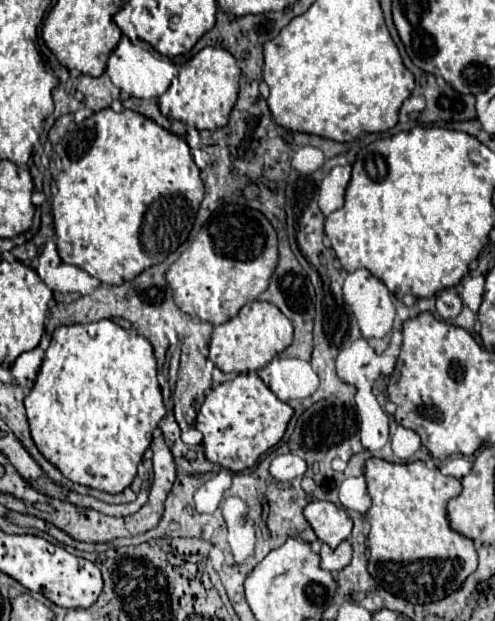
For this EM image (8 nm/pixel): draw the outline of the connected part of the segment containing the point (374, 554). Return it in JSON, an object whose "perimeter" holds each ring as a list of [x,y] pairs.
{"perimeter":[[[375,457],[367,461],[365,481],[367,481],[369,495],[373,499],[373,505],[365,515],[365,521],[371,525],[371,533],[369,533],[371,555],[367,563],[371,577],[391,595],[401,597],[415,605],[441,601],[443,597],[459,591],[465,579],[477,569],[475,543],[469,537],[457,533],[447,519],[447,503],[449,499],[461,493],[461,481],[443,475],[439,469],[429,469],[423,461],[389,463]]]}

